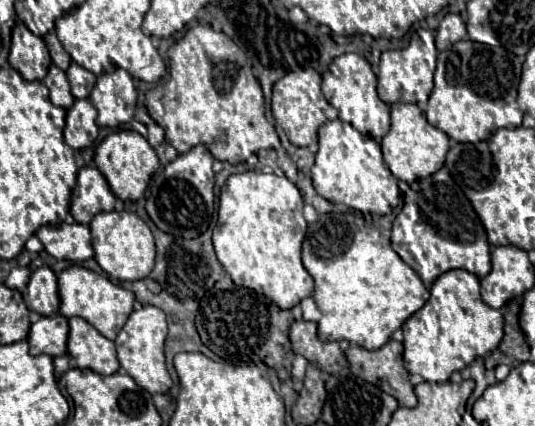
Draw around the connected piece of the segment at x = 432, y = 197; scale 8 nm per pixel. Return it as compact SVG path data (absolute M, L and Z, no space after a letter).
M446 168L418 180L406 194L404 208L392 224L392 248L412 270L416 270L426 288L430 288L440 274L454 268L464 268L478 278L490 272L490 244L486 230Z

